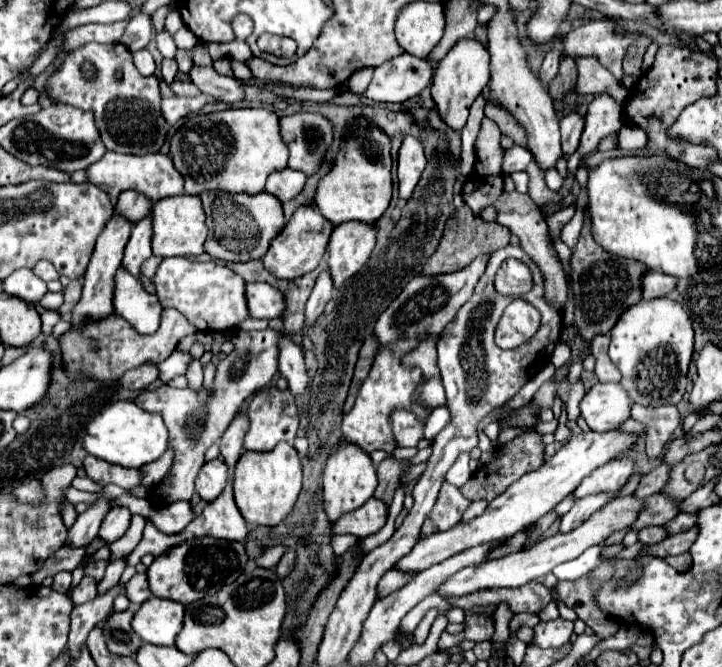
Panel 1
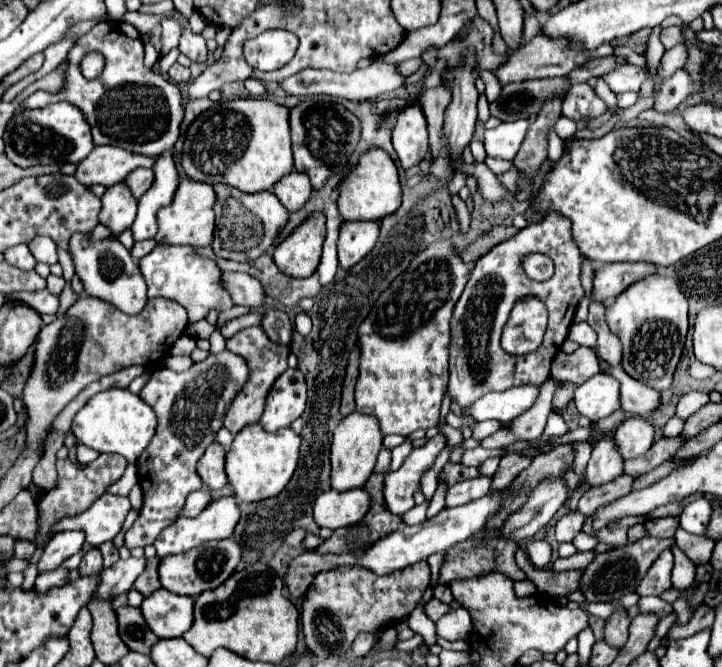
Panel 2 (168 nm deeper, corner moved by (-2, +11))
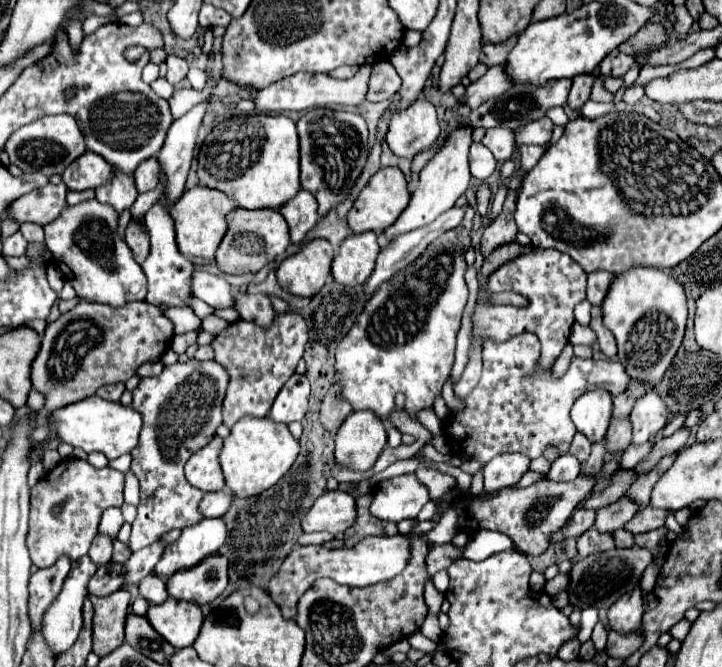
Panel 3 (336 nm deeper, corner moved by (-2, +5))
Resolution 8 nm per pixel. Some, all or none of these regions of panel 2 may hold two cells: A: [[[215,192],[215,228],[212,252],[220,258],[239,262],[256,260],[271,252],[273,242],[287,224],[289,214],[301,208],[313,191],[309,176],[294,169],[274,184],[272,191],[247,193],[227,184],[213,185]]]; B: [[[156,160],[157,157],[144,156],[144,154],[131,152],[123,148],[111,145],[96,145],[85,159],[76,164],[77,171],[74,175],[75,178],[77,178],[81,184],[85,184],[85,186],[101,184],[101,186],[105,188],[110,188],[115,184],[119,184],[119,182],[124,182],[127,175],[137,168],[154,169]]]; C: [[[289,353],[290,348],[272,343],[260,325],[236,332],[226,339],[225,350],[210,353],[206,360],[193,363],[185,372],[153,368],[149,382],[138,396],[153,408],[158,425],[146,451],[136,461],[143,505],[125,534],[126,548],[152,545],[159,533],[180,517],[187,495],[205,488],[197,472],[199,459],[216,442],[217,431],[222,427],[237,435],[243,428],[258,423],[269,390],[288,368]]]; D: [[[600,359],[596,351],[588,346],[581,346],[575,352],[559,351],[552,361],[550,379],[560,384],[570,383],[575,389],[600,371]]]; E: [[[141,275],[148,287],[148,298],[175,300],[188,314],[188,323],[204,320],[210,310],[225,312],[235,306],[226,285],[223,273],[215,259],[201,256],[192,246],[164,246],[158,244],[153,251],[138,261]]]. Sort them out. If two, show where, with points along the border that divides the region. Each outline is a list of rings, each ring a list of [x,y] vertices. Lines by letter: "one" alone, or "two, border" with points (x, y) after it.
A: two, border (272, 190), (272, 193), (290, 212)
B: one
C: two, border (225, 349), (238, 353), (246, 361), (249, 379), (226, 409), (223, 426)
D: one
E: one

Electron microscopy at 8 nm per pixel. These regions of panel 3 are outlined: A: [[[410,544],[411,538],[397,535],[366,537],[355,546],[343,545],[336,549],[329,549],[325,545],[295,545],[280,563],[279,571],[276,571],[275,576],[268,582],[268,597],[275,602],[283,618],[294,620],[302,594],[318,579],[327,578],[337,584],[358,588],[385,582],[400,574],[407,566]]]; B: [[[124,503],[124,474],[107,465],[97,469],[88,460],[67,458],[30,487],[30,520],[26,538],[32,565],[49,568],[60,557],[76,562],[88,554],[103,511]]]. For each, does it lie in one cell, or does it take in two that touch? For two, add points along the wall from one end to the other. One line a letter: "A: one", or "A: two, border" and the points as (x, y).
A: one
B: one

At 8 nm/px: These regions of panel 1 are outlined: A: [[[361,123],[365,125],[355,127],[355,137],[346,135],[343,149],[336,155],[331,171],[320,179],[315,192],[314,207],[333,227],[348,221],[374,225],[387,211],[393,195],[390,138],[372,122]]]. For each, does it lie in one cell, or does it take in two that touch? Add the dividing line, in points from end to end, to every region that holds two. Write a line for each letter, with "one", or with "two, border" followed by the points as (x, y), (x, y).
A: one

